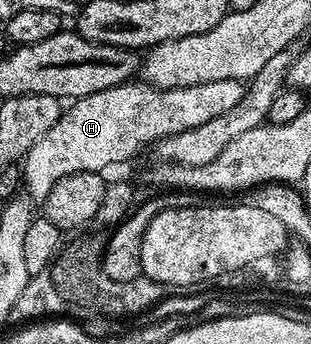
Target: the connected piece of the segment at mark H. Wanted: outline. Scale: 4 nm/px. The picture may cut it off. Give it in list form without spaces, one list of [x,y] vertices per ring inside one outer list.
[[[219,79],[219,83],[203,83],[195,87],[175,87],[174,89],[157,89],[144,83],[126,83],[116,85],[107,91],[99,91],[95,95],[76,98],[73,105],[64,110],[61,118],[31,147],[31,151],[23,158],[23,189],[34,202],[43,203],[47,195],[51,195],[51,187],[59,183],[59,179],[67,179],[67,175],[75,175],[79,171],[100,173],[108,170],[108,165],[117,165],[120,161],[129,161],[140,149],[156,146],[161,140],[199,127],[209,119],[230,111],[245,96],[246,86],[235,79]]]

